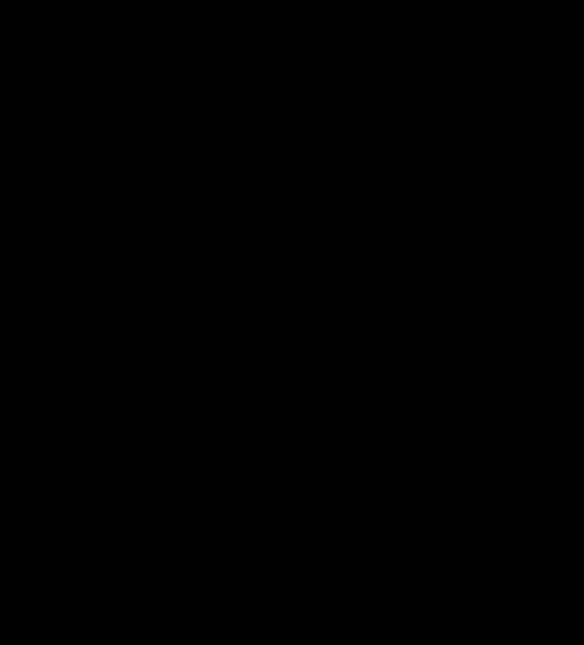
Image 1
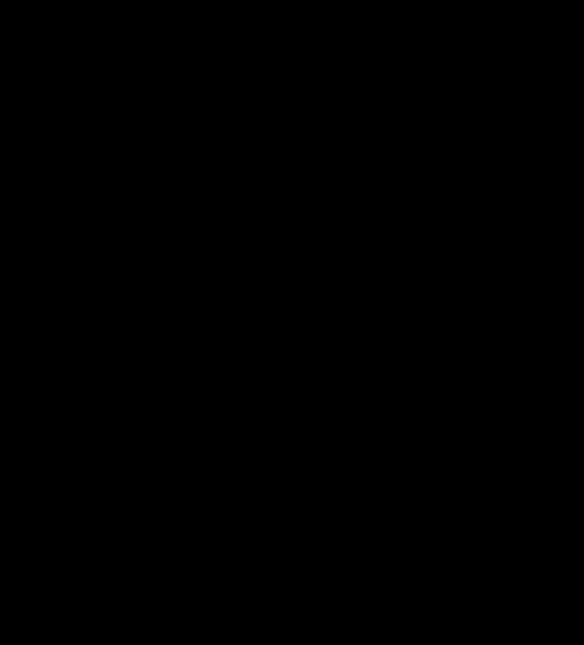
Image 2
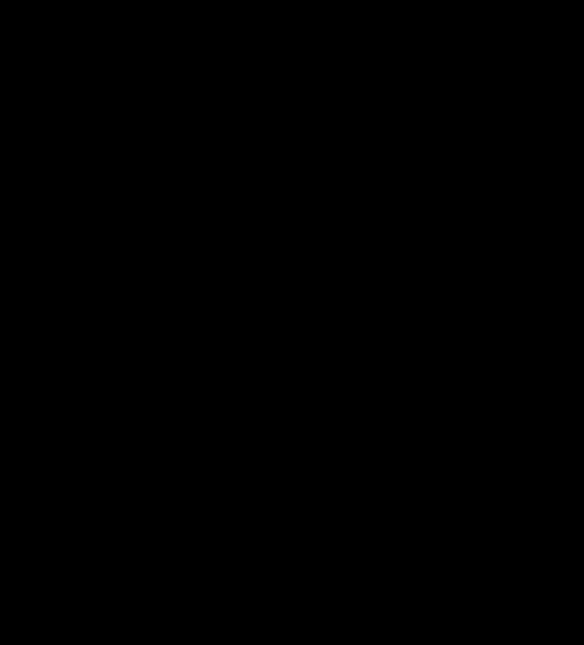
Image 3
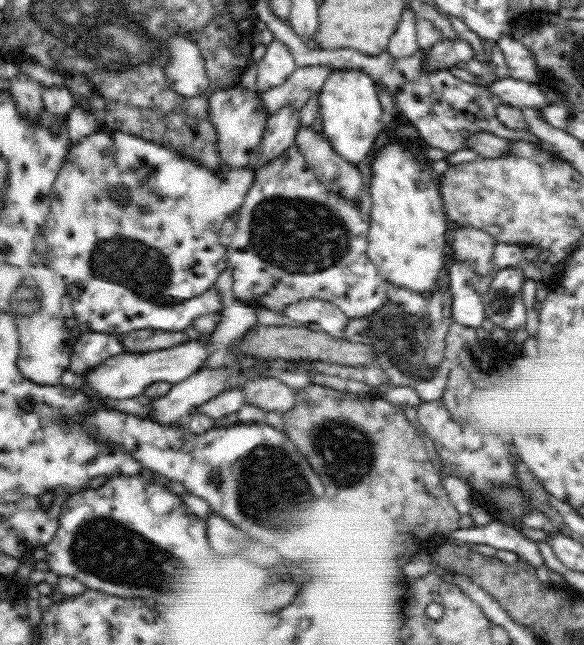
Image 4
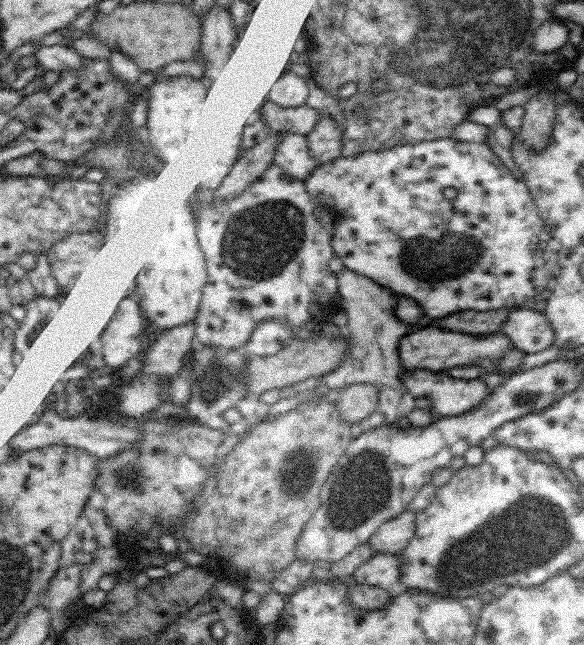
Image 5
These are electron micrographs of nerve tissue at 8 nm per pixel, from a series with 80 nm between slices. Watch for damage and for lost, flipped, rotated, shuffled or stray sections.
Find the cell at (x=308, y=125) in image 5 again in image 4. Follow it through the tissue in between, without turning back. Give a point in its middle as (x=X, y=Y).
(x=302, y=83)

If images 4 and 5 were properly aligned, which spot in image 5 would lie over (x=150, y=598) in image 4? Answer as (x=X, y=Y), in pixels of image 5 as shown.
(x=494, y=587)

